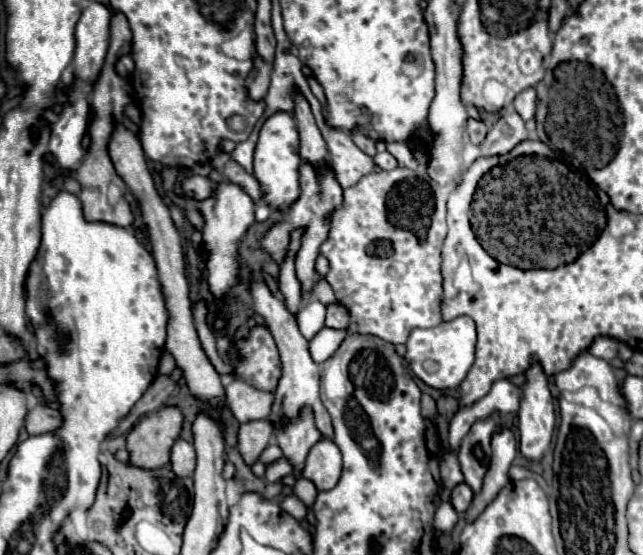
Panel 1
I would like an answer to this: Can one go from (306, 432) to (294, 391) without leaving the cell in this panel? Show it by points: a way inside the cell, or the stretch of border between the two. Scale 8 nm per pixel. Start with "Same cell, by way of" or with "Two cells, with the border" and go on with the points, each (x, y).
Two cells, with the border (274, 425), (283, 426), (284, 424), (289, 424), (304, 406), (308, 406), (308, 408), (314, 411), (316, 426), (322, 433), (322, 438)

